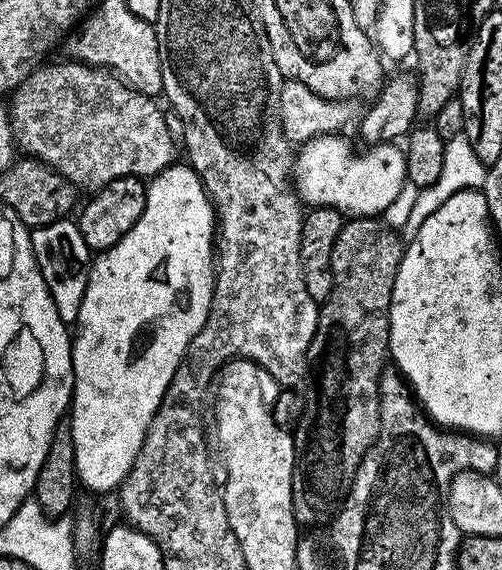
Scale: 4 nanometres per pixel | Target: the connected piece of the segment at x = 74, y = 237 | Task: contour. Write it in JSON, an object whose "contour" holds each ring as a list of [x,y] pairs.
{"contour":[[[63,218],[42,227],[35,227],[30,232],[30,241],[40,274],[54,299],[56,314],[60,314],[60,318],[68,326],[77,325],[80,302],[90,281],[92,263],[92,250],[84,242],[82,231],[73,219]]]}

